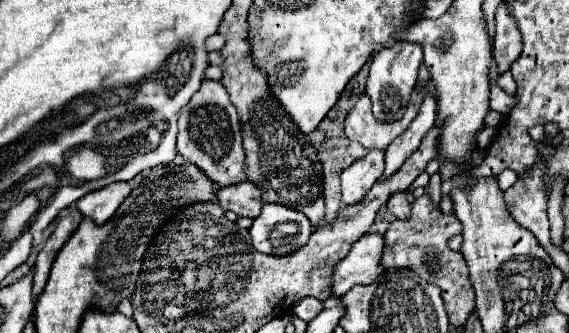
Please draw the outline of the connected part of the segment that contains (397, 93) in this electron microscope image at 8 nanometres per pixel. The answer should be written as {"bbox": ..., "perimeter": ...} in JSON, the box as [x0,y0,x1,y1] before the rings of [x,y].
{"bbox":[367,43,423,123],"perimeter":[[[395,43],[395,47],[381,49],[371,63],[369,77],[367,77],[367,95],[373,101],[373,115],[381,123],[393,123],[403,117],[407,101],[411,97],[411,91],[417,81],[417,71],[423,61],[421,45],[417,43]]]}

